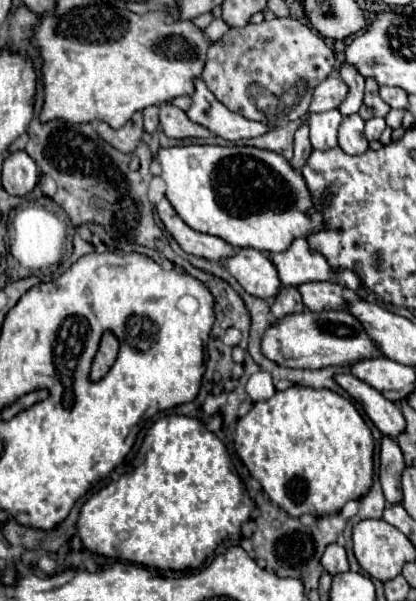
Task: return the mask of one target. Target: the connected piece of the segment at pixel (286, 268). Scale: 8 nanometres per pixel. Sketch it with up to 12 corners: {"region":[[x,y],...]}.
{"region":[[294,239],[282,253],[266,253],[282,285],[340,281],[366,297],[352,271],[334,273],[326,259]]}

